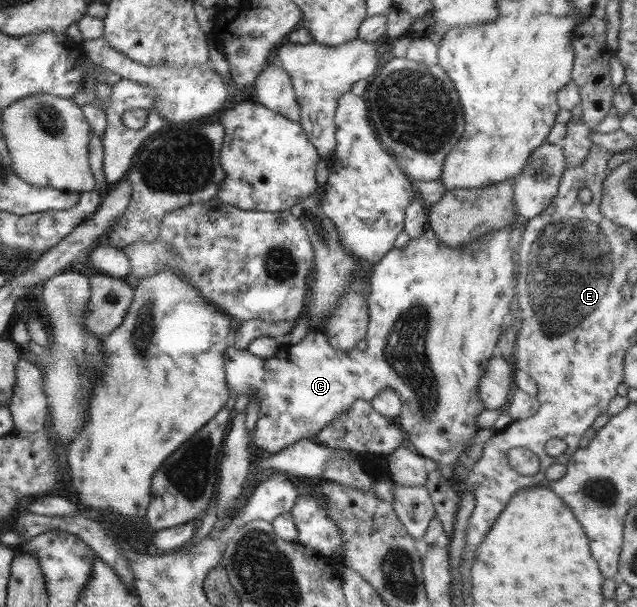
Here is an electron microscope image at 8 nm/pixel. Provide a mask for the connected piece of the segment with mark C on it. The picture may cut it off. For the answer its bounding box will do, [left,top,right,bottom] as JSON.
[224,224,516,490]

